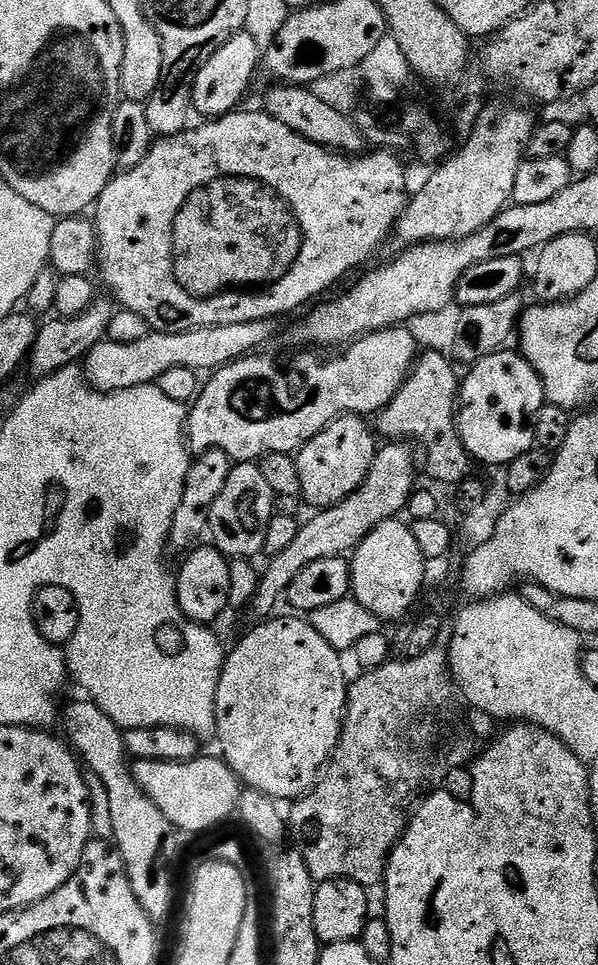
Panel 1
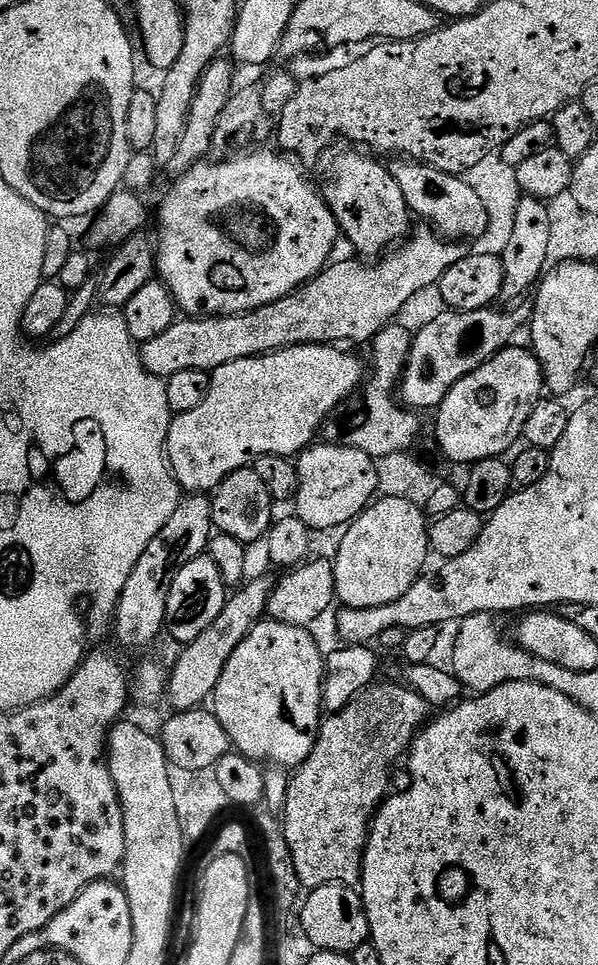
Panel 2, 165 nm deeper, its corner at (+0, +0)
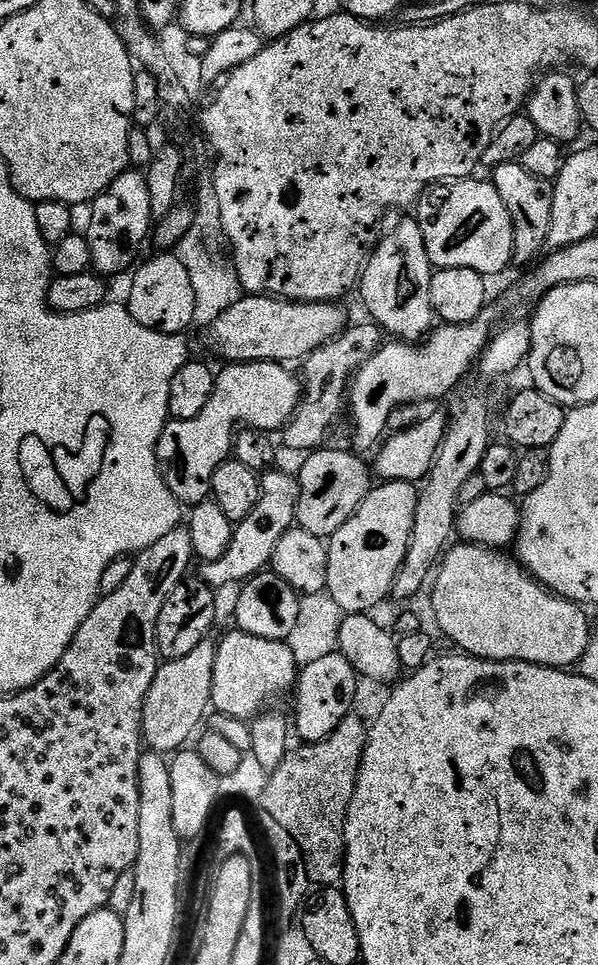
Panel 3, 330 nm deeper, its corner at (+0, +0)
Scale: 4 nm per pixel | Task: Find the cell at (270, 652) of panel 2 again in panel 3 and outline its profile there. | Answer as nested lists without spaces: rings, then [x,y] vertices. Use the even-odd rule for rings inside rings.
[[[239,630],[231,631],[219,637],[216,646],[211,707],[221,716],[251,721],[261,714],[267,700],[274,699],[287,688],[289,691],[296,684],[298,665],[285,641],[254,638]]]

